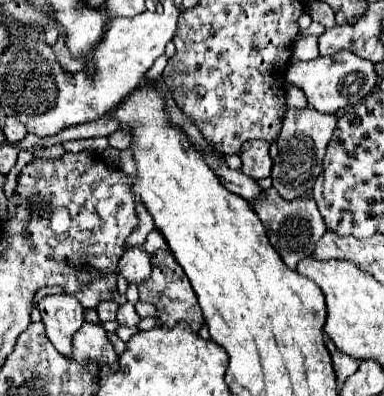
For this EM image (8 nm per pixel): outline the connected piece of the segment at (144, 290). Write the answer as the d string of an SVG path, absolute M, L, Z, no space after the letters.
M157 250L151 258L151 266L153 266L151 278L139 284L139 298L157 308L159 322L163 326L173 328L177 322L185 322L193 332L199 332L205 320L201 316L201 308L197 304L197 298L189 284L189 278L187 278L187 274L183 274L183 268L175 262L173 254L169 250Z

